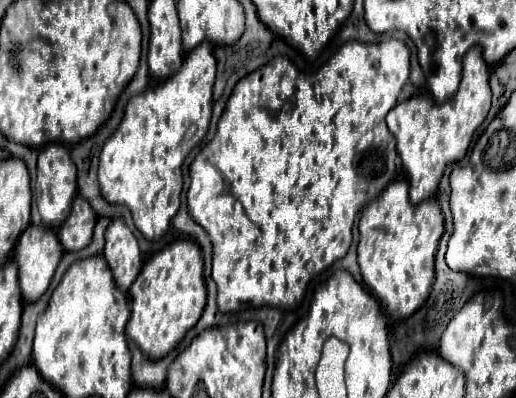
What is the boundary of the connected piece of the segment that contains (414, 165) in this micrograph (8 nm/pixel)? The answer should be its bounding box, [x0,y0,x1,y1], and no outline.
[387,48,491,204]

